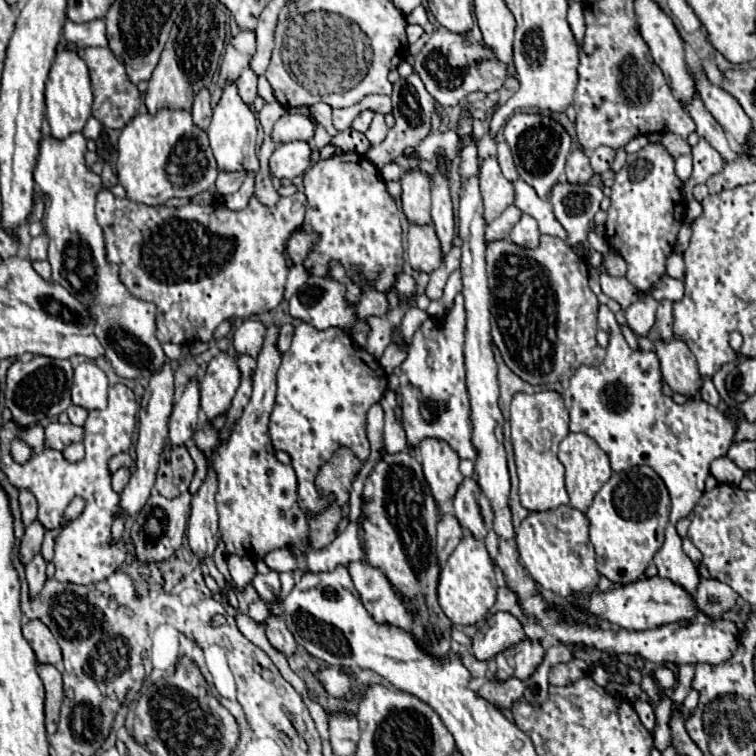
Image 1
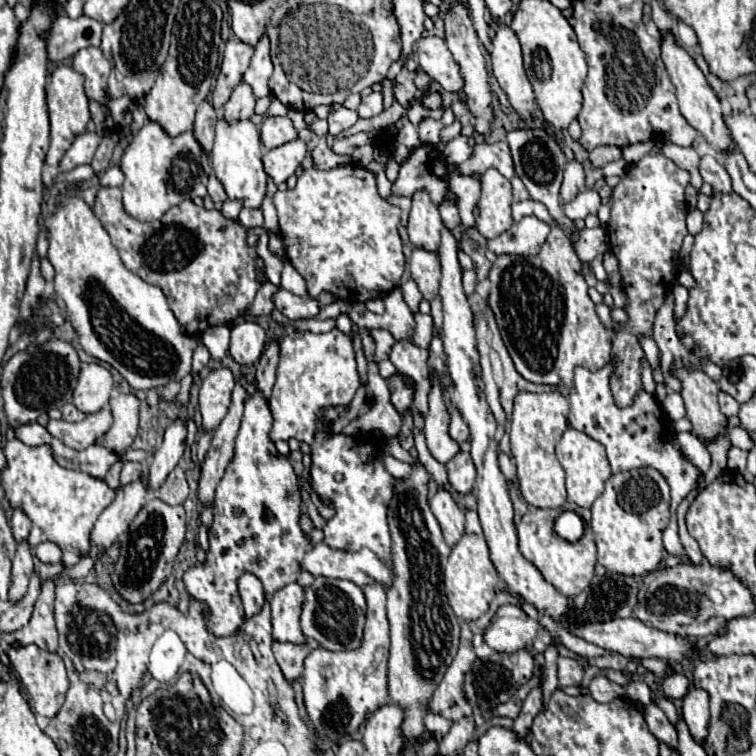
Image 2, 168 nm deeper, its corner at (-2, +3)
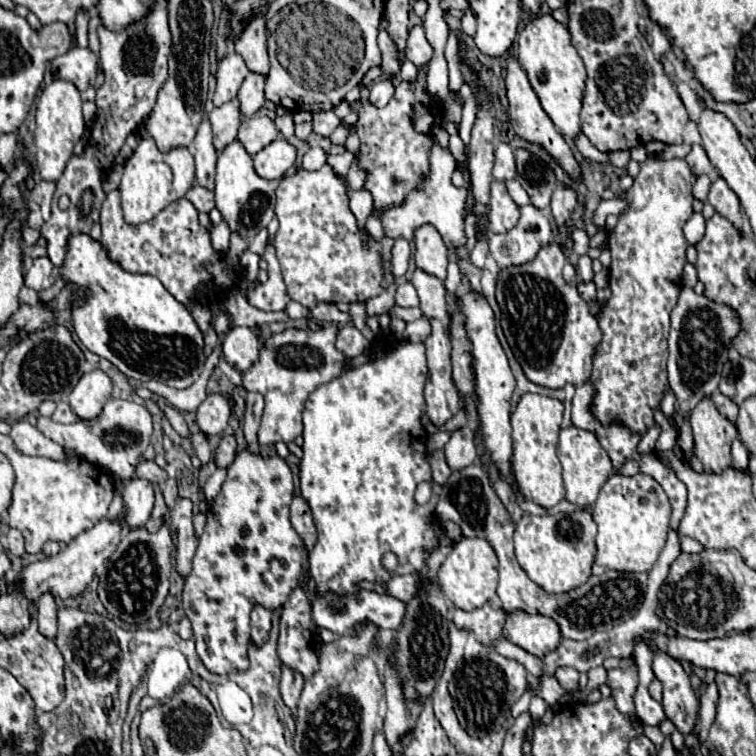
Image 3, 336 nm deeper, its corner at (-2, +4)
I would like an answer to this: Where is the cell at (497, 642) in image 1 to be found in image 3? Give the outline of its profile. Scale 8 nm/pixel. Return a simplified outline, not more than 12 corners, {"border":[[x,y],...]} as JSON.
{"border":[[506,613],[504,637],[536,657],[562,639],[552,619]]}

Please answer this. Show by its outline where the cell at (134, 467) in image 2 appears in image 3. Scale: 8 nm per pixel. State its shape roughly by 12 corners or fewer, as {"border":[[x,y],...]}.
{"border":[[140,461],[134,477],[152,483],[164,481],[164,469],[154,461]]}

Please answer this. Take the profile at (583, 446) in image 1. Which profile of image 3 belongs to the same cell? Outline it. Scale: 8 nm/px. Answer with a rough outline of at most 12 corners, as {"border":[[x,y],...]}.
{"border":[[560,431],[566,499],[588,507],[614,473],[594,433]]}

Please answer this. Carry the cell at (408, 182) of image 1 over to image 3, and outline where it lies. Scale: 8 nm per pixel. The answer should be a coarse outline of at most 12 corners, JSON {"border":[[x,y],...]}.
{"border":[[434,225],[414,231],[416,267],[446,279],[448,247]]}

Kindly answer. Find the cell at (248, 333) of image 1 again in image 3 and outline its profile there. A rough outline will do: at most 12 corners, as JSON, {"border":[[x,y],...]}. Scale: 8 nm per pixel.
{"border":[[232,327],[222,351],[236,371],[258,361],[260,341],[250,327]]}

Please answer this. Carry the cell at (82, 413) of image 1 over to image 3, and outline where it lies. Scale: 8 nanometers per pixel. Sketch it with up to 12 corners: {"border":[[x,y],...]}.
{"border":[[60,401],[52,419],[74,423],[78,415],[66,401]]}

